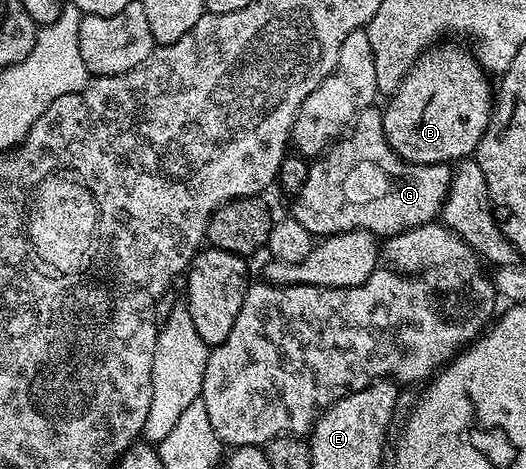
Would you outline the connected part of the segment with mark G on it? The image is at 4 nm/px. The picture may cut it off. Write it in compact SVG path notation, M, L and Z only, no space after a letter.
M377 106L366 107L355 115L348 128L349 135L350 139L342 137L337 140L336 144L342 151L334 150L331 145L310 163L308 181L304 181L293 200L293 219L300 221L304 229L308 229L315 237L339 235L341 231L355 229L370 231L376 237L389 237L409 231L412 227L423 227L425 223L435 222L439 218L442 202L446 200L450 188L451 164L405 163L388 145L382 124L382 111Z

